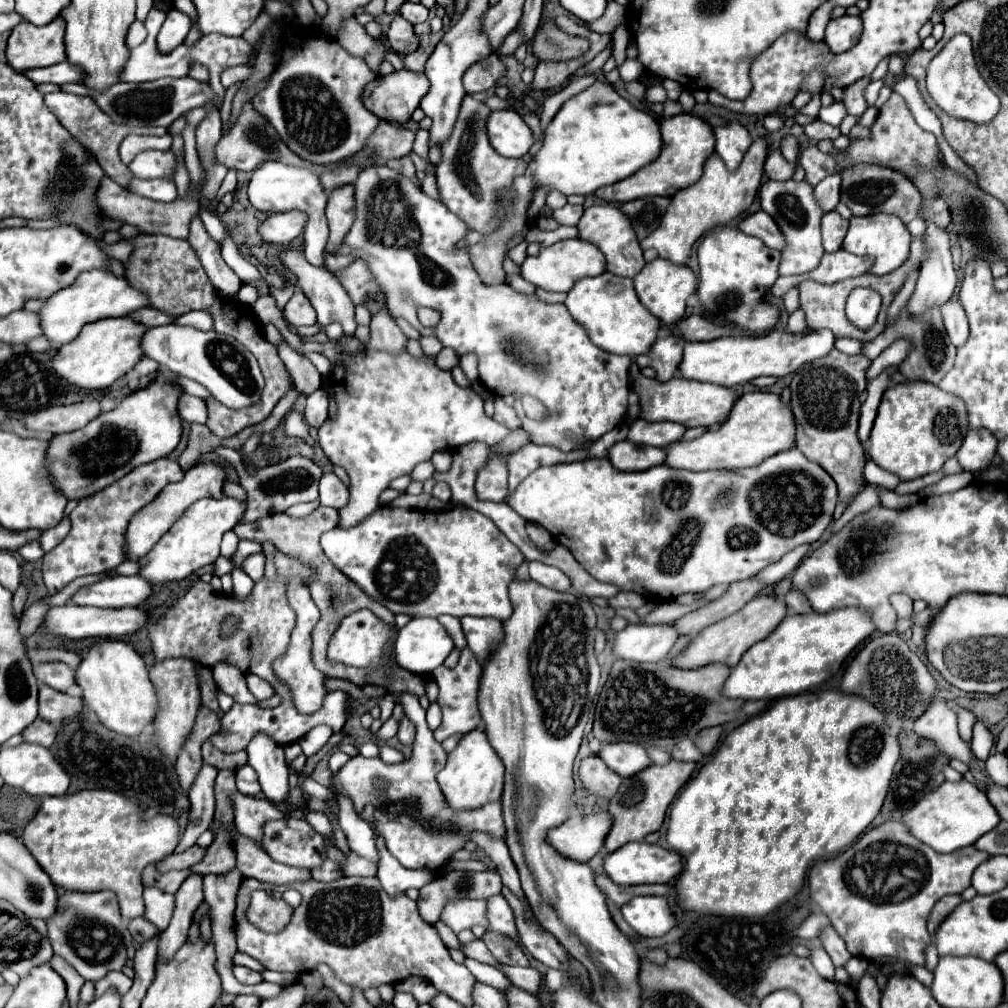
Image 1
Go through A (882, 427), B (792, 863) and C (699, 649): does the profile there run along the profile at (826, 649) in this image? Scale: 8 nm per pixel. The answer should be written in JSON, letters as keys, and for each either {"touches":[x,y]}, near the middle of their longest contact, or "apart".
{"A":"apart","B":{"touches":[796,694]},"C":{"touches":[760,640]}}

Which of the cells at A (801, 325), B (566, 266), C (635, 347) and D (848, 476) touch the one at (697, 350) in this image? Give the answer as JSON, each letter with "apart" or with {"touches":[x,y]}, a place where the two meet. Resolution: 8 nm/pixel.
{"A":{"touches":[795,333]},"B":"apart","C":"apart","D":{"touches":[814,361]}}

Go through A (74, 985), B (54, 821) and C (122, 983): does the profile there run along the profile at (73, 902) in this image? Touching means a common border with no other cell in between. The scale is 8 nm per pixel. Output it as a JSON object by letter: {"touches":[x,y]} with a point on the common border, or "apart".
{"A":{"touches":[71,965]},"B":{"touches":[103,890]},"C":{"touches":[107,973]}}

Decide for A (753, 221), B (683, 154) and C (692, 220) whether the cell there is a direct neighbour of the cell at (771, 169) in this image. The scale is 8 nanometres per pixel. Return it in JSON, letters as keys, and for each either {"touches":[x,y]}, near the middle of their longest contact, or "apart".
{"A":"apart","B":"apart","C":{"touches":[763,167]}}

